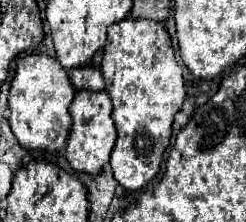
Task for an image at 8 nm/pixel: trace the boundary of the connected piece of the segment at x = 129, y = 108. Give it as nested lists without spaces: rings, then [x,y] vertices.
[[[122,19],[110,25],[102,71],[106,77],[106,91],[112,99],[112,119],[116,125],[116,145],[110,163],[116,181],[124,189],[136,191],[148,185],[160,171],[162,155],[172,135],[174,115],[186,99],[182,67],[174,57],[164,23],[152,19]]]

